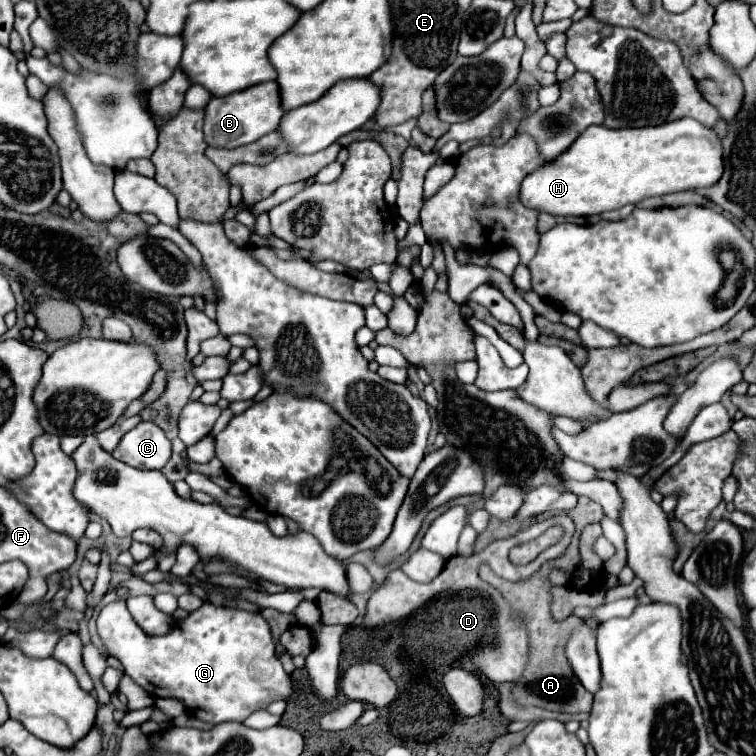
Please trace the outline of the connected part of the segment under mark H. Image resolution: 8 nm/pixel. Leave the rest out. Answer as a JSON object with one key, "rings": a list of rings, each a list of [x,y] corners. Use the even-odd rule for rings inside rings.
{"rings":[[[678,119],[672,123],[642,129],[606,129],[604,125],[592,125],[578,135],[574,145],[570,145],[566,153],[560,153],[556,159],[526,175],[520,185],[518,199],[522,201],[522,205],[538,209],[538,213],[588,217],[620,209],[626,203],[640,203],[642,199],[654,195],[710,187],[718,181],[718,177],[722,177],[722,169],[722,145],[716,133],[694,119]]]}

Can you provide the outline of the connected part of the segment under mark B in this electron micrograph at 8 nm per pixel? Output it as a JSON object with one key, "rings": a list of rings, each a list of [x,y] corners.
{"rings":[[[276,81],[252,85],[244,89],[242,93],[232,93],[228,97],[212,97],[204,109],[204,141],[210,147],[220,149],[234,149],[246,143],[252,143],[260,139],[262,135],[276,131],[280,125],[280,119],[284,115],[280,107],[280,95]]]}

